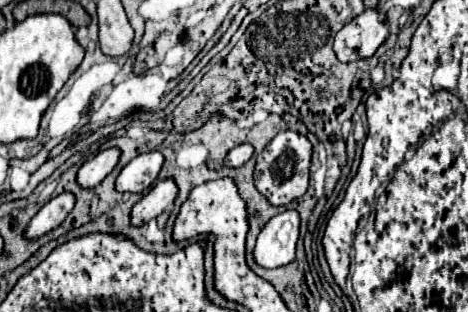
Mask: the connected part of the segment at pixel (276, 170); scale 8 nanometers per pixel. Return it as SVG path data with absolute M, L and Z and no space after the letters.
M281 131L275 139L265 147L255 165L255 187L261 195L269 199L271 205L289 205L293 199L301 197L309 185L309 165L311 165L313 145L305 135L295 131Z

